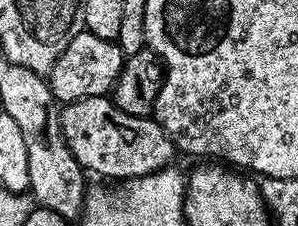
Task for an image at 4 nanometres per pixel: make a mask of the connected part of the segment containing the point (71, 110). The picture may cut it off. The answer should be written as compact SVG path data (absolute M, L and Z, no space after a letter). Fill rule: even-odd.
M107 95L66 104L60 110L59 124L73 157L82 165L84 172L96 171L107 181L136 179L176 162L176 145L154 117L133 117L117 109Z

